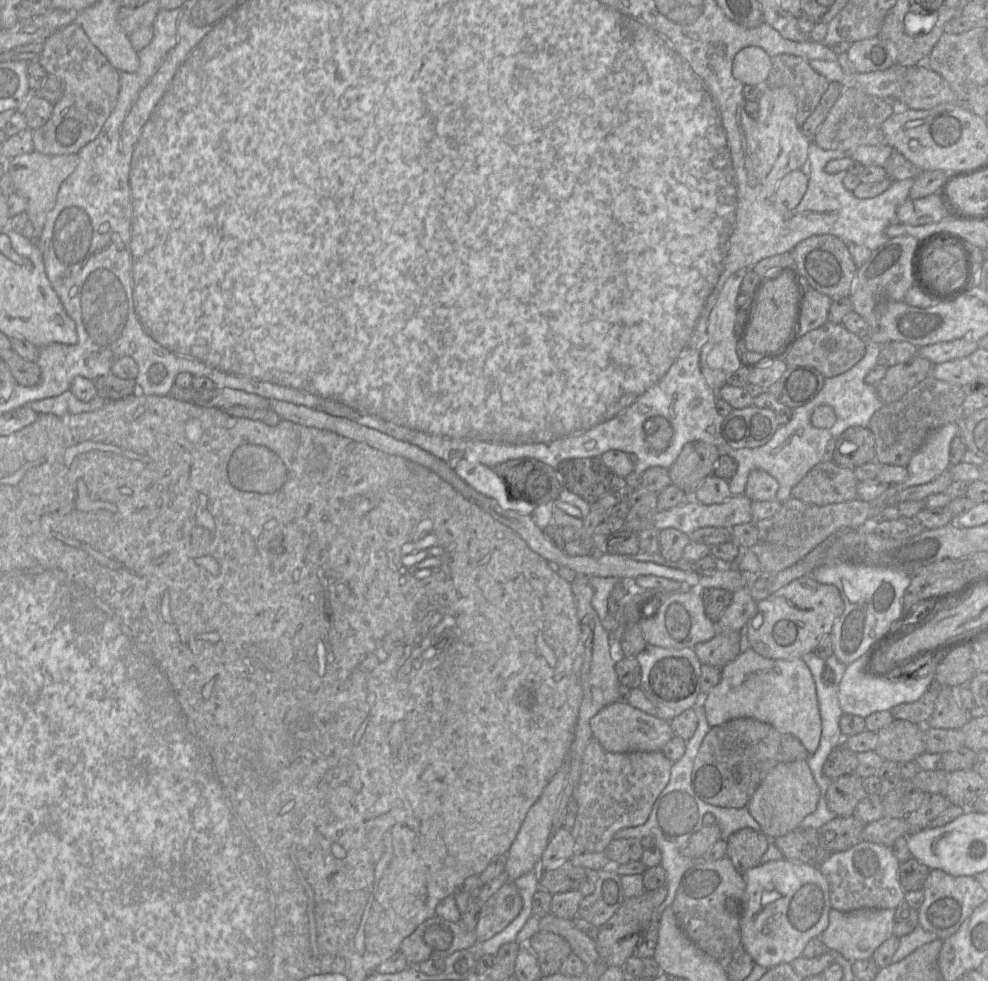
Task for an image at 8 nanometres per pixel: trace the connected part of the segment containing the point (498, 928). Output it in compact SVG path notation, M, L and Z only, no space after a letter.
M507 882L482 905L475 934L478 943L504 930L520 913L522 898L514 882Z

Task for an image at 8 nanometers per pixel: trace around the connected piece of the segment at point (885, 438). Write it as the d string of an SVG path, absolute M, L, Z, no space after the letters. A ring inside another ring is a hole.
M927 377L901 399L883 405L870 419L868 429L875 440L875 461L880 465L906 467L927 436L942 426L959 423L967 390L961 386Z

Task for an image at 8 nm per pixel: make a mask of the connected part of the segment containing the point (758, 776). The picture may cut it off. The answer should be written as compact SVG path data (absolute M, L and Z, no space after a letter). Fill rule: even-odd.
M737 718L711 727L692 770L692 787L706 803L724 808L747 807L759 784L779 763L807 760L810 754L793 735L753 718Z

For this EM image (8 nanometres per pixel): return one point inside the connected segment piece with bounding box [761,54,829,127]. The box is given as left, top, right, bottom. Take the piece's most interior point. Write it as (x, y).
(793, 72)

